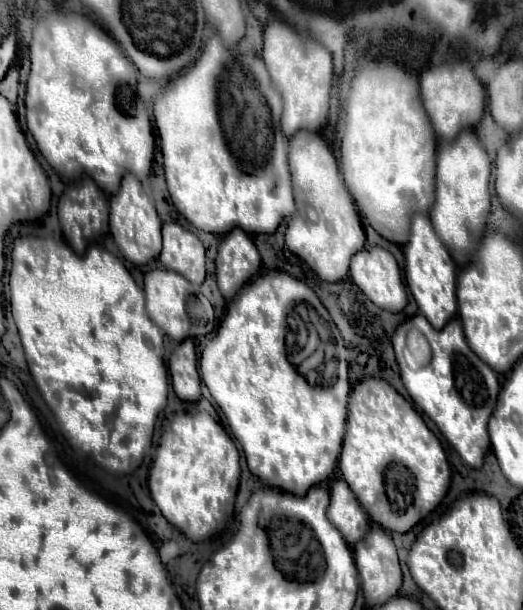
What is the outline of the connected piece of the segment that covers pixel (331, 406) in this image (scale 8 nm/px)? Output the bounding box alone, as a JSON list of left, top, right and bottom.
[200,272,350,496]

